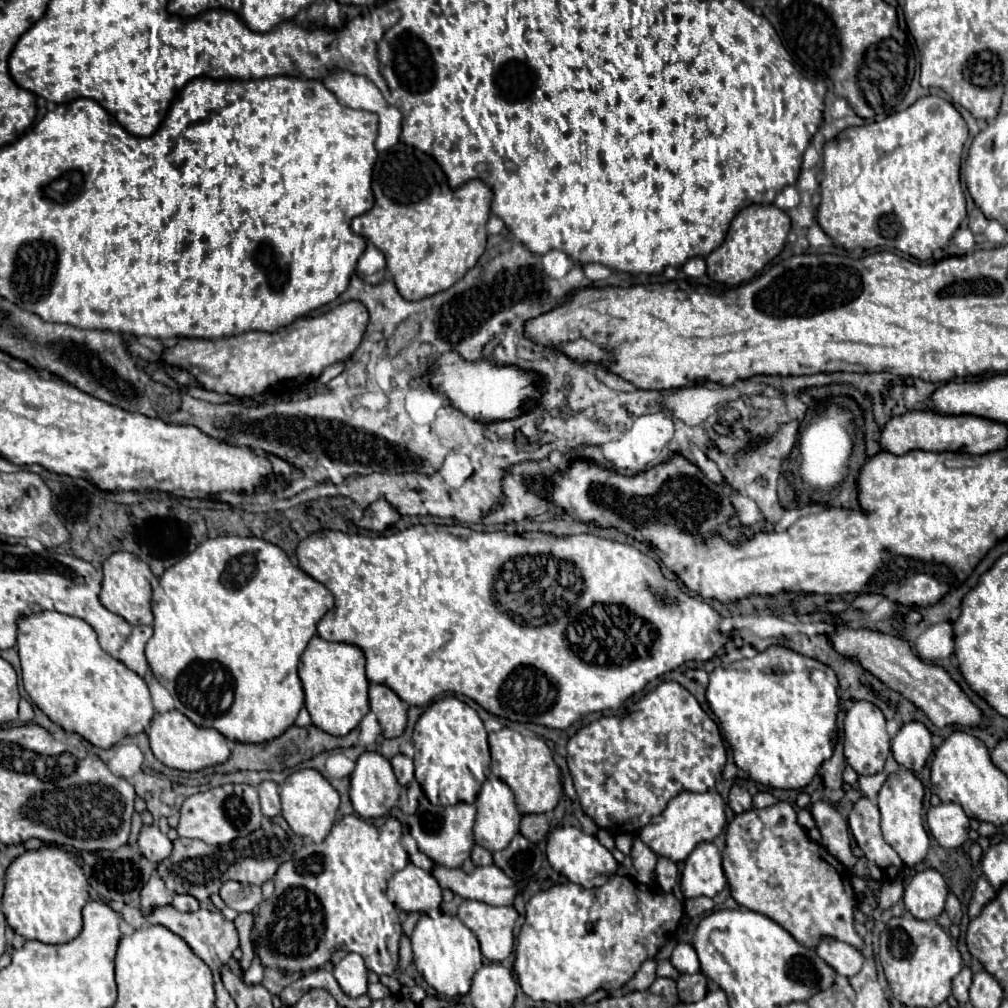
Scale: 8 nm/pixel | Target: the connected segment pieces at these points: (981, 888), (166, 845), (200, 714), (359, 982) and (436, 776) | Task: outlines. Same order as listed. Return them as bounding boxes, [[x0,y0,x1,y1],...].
[[968,876,994,918],[138,826,172,864],[146,536,334,744],[334,954,368,998],[412,696,491,806]]

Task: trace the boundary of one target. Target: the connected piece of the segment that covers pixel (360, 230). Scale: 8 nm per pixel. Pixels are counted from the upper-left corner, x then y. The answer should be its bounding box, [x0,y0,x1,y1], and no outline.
[352,142,492,300]

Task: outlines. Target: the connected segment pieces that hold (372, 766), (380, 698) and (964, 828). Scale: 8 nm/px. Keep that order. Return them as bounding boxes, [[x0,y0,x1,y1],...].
[[350,752,400,818],[368,684,408,738],[926,802,970,848]]

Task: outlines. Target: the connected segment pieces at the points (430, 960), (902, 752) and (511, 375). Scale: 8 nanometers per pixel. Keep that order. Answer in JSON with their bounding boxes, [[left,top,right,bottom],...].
[[410,914,482,998],[892,722,932,772],[428,352,540,422]]

